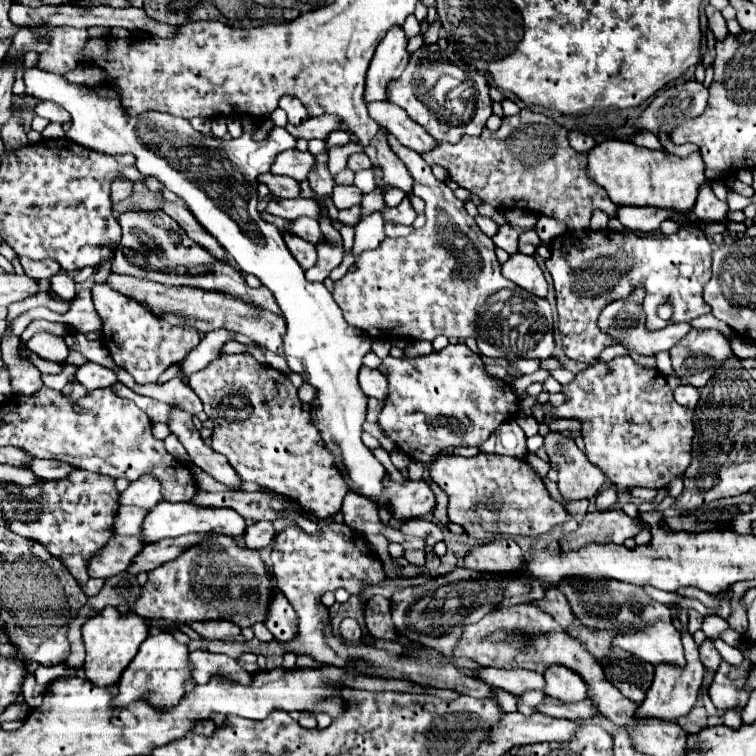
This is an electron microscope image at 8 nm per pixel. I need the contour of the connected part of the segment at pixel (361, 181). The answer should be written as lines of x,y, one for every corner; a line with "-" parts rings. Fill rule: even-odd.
364,169
364,171
358,171
356,173
356,179
354,179
354,185
362,191
362,193
370,193
376,185
374,185
374,175
372,175
372,169

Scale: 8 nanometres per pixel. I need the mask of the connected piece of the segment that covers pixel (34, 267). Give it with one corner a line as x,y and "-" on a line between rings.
20,257
20,263
24,267
24,273
36,281
50,279
60,271
60,265
54,259
42,259
42,261
32,261
28,257

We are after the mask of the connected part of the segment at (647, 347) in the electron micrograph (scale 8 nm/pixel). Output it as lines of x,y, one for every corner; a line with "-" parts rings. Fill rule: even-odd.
610,305
600,313
598,327
602,333
616,339
616,343
624,345
630,353
638,355
656,355
660,351
670,351
680,337
684,337
690,331
688,323
676,323
668,325
662,331
648,331
644,327
644,321
638,319
636,327
618,327
614,319
610,319

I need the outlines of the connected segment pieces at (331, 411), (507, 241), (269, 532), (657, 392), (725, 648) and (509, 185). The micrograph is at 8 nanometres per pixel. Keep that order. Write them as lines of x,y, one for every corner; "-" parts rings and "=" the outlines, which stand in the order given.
36,67
25,70
23,80
26,95
40,101
54,101
72,115
72,127
66,131
66,139
108,155
132,153
136,157
136,169
144,177
156,177
166,189
176,193
196,221
220,241
236,265
244,273
256,275
260,283
272,291
282,309
282,317
286,319
286,363
290,371
302,375
306,383
318,389
310,409
312,423
326,443
336,443
340,447
342,465
354,485
352,491
378,505
388,505
392,513
390,517
400,523
430,513
436,505
430,487
424,481
384,481
386,469
362,443
368,396
361,390
357,377
362,357
370,351
370,337
344,321
340,307
324,283
306,281
304,269
292,259
280,229
262,221
256,209
258,175
270,171
272,159
276,159
280,151
296,147
296,139
284,127
274,127
268,133
268,139
256,143
253,135
259,119
254,121
250,116
240,117
243,130
240,139
216,139
198,133
186,119
168,113
148,111
140,117
128,117
120,107
116,91
110,91
110,87
90,89
86,85
72,85
66,83
62,75
40,71
=
502,225
500,231
494,235
494,245
512,255
518,251
518,237
520,237
520,231
516,227
=
258,521
252,527
246,527
246,547
250,549
264,549
274,539
274,527
270,521
=
624,355
624,357
616,357
616,359
612,359
612,361
608,361
608,363
594,363
594,365
590,365
588,369
584,369
584,371
580,371
576,377
574,377
574,381
570,381
568,385
564,385
562,387
562,393
566,395
566,401
564,401
564,405
562,407
558,407
558,413
562,415
562,417
566,417
566,419
576,419
576,421
580,421
582,423
582,437
584,437
584,443
586,443
586,457
588,457
588,461
592,463
592,465
596,465
600,471
604,471
604,475
608,477
608,481
612,483
612,485
616,485
616,489
620,491
620,493
628,493
630,489
634,489
634,487
648,487
648,489
662,489
662,487
666,487
668,483
670,483
670,479
674,479
674,477
682,477
684,475
684,471
688,469
688,465
690,465
690,459
692,459
692,441
694,441
694,413
692,411
688,411
686,407
680,407
676,401
674,401
674,397
672,397
672,389
668,387
668,383
666,383
666,379
662,377
662,373
658,373
656,369
648,369
648,367
642,367
640,363
636,363
630,355
=
716,639
716,641
714,641
714,645
716,645
716,649
718,649
718,653
722,655
722,659
724,659
724,661
734,663
734,665
740,665
740,663
742,663
742,655
740,655
740,651
738,651
738,649
734,649
732,645
724,643
722,639
=
520,111
514,117
504,117
502,127
492,133
488,129
478,137
464,137
460,143
440,143
440,147
424,155
428,165
442,165
448,169
452,181
476,193
494,209
526,209
568,225
570,231
584,231
590,227
594,209
606,211
614,217
616,205
608,193
596,185
586,173
586,155
568,145
568,133
552,119
532,111

